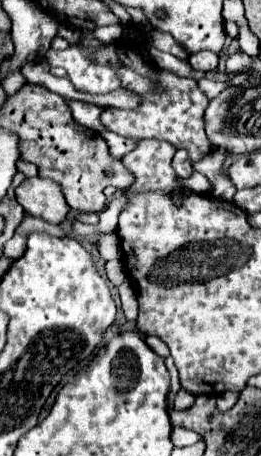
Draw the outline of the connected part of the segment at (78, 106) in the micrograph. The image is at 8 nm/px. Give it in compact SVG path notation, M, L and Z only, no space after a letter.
M70 101L70 109L72 109L72 117L78 125L82 125L86 129L92 129L96 133L106 131L106 127L100 121L100 113L102 113L100 107L90 105L90 103L82 103L82 101Z

